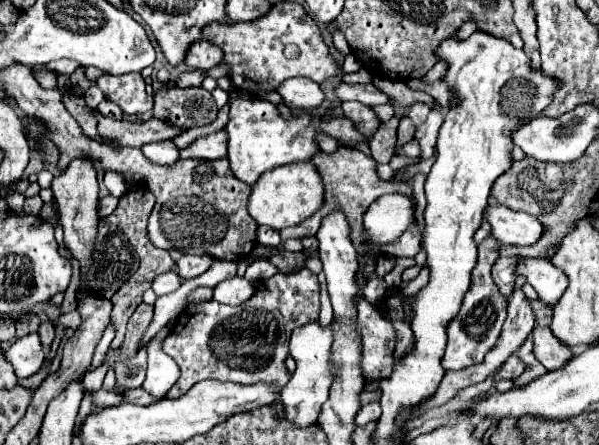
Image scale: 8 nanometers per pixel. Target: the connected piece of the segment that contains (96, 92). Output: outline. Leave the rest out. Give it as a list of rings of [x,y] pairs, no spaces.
[[[91,85],[91,87],[85,91],[85,101],[87,101],[87,105],[91,105],[91,109],[95,109],[103,99],[105,99],[105,97],[103,97],[103,93],[101,93],[101,89],[99,89],[97,85]]]

